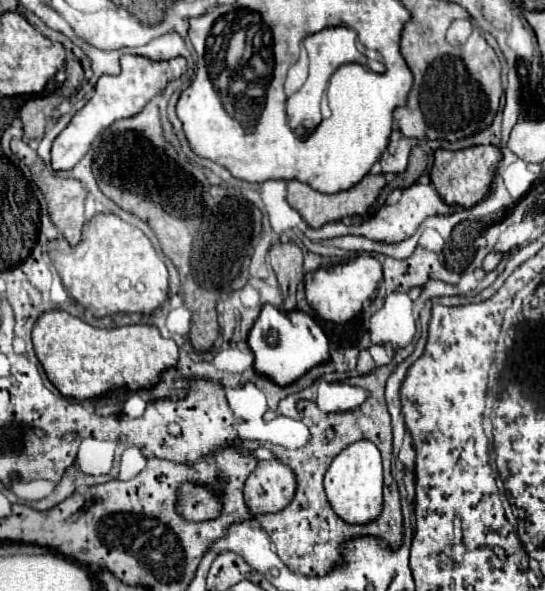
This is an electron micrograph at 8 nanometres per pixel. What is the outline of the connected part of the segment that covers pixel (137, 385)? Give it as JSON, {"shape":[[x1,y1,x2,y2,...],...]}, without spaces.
{"shape":[[45,311,33,327,33,345,39,363,49,381,65,395,75,399,97,397,111,387,129,387,133,391,151,387,159,373,177,363,177,343,163,339,157,327,127,325,115,329,97,329,65,311]]}

